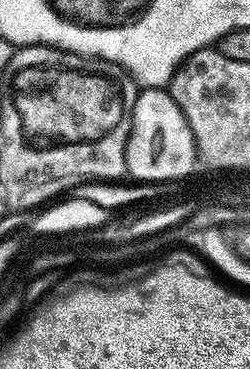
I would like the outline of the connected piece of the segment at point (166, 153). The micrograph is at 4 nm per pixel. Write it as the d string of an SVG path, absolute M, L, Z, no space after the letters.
M142 88L136 98L136 106L130 119L130 137L126 143L126 170L135 181L143 182L147 177L172 176L186 172L190 167L190 134L187 132L188 118L176 106L166 88Z

